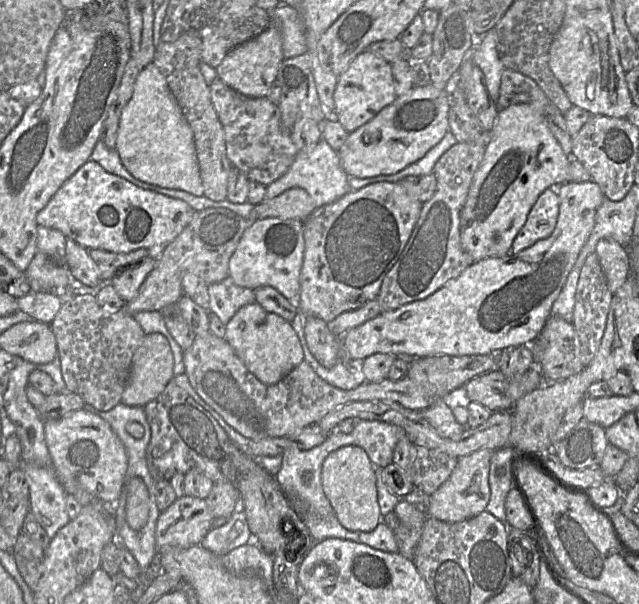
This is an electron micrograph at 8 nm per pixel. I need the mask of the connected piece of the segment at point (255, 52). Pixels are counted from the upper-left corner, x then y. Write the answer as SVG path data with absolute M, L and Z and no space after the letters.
M270 22L257 37L230 50L216 71L218 78L235 91L253 98L266 97L283 60L281 30L276 23Z

